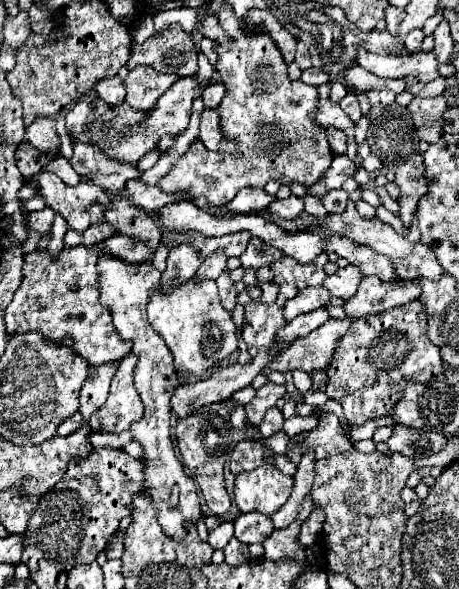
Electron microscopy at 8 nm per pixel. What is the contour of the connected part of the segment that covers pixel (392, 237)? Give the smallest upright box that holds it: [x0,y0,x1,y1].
[295,201,443,281]

